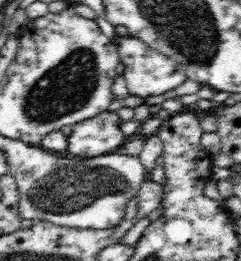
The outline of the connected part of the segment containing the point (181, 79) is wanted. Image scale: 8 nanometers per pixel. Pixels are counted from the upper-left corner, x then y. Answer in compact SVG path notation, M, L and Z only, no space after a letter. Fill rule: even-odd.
M118 29L117 35L111 42L116 45L120 60L124 64L123 77L129 96L138 96L142 99L150 98L150 96L158 96L158 94L164 94L168 90L178 88L180 84L186 82L188 76L186 76L184 65L161 52L155 51L142 40L131 35L122 36L121 30Z

